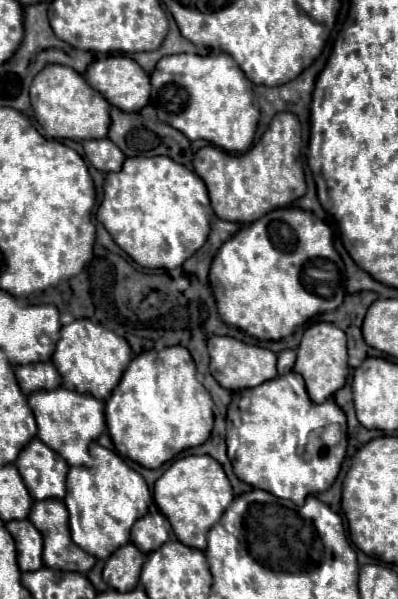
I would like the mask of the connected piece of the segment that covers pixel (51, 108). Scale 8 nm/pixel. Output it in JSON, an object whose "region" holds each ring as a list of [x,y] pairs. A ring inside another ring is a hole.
{"region":[[[47,65],[31,85],[31,105],[35,119],[45,129],[45,135],[51,139],[101,139],[109,131],[109,109],[111,105],[89,87],[83,75],[65,65]]]}

